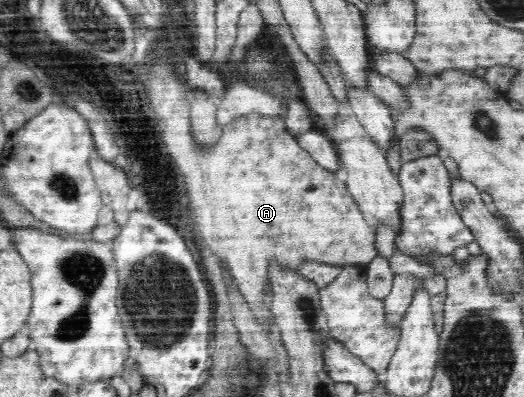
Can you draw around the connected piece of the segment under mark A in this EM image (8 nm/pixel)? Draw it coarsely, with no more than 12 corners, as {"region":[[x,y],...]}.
{"region":[[188,85],[145,89],[206,245],[258,325],[268,253],[370,264],[344,179],[286,128],[288,110],[190,127]]}

